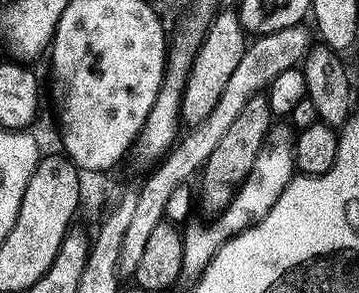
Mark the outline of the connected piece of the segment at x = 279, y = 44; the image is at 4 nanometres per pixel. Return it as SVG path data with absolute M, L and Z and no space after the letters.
M306 25L294 26L292 28L280 29L279 32L259 35L247 46L244 57L240 57L240 65L232 72L232 78L228 80L228 85L224 85L224 93L220 93L220 101L216 101L216 109L204 117L204 121L195 124L181 141L153 168L154 171L142 183L142 189L137 190L138 200L136 201L136 213L133 214L132 221L129 222L128 229L125 230L124 243L120 250L119 273L122 277L133 277L136 273L136 265L140 265L140 260L144 257L144 248L148 242L148 236L156 230L156 225L160 225L166 219L168 200L172 198L173 191L181 183L190 183L195 178L196 173L201 172L202 167L212 157L216 145L232 126L232 121L236 121L240 109L248 105L248 101L253 95L265 92L270 86L270 82L279 73L284 73L284 69L292 69L299 66L305 60L306 54L310 52L312 46L312 31Z

